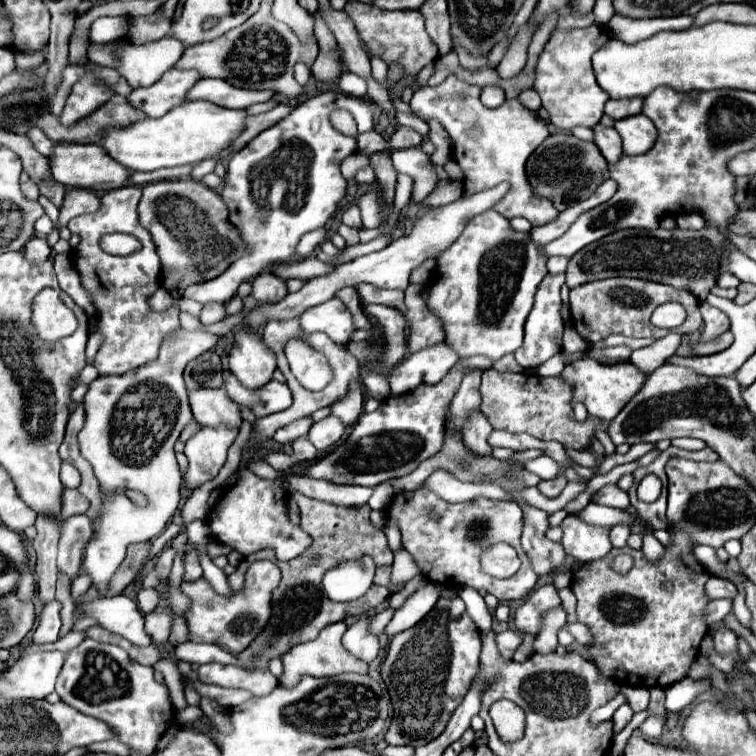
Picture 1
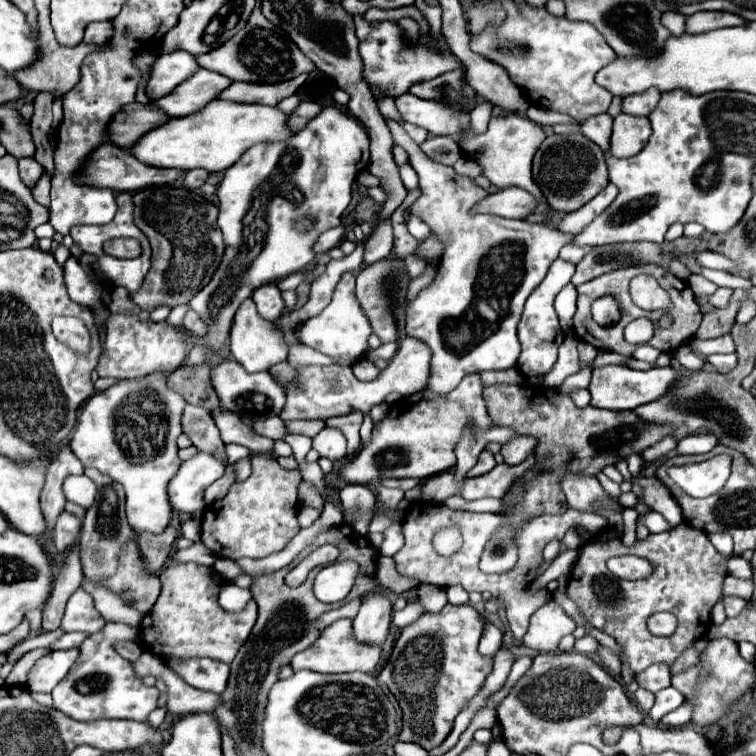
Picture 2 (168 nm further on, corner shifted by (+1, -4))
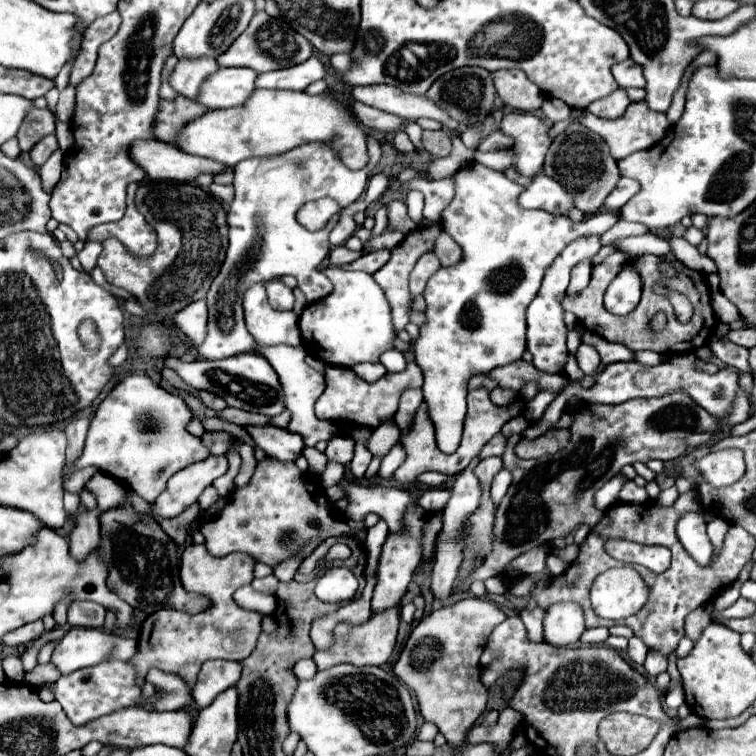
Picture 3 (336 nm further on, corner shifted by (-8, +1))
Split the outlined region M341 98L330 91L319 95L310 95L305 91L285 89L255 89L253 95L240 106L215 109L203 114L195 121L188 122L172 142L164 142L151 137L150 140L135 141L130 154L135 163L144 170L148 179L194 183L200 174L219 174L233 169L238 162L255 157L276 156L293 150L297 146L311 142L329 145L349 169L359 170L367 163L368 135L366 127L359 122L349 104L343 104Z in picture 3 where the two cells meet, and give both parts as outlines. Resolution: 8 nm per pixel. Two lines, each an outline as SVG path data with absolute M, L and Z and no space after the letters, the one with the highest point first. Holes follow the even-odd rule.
M255 89L253 95L240 106L234 108L215 109L203 114L195 121L188 122L172 141L178 149L189 154L210 158L211 161L223 163L228 169L233 169L238 162L255 157L276 156L293 150L297 146L311 142L321 142L329 145L349 169L359 170L367 163L368 135L366 127L359 122L349 104L343 104L341 98L330 91L319 95L310 95L305 91L285 89Z
M155 137L132 143L130 154L147 178L153 180L194 183L200 174L216 175L228 169L221 162L189 154Z

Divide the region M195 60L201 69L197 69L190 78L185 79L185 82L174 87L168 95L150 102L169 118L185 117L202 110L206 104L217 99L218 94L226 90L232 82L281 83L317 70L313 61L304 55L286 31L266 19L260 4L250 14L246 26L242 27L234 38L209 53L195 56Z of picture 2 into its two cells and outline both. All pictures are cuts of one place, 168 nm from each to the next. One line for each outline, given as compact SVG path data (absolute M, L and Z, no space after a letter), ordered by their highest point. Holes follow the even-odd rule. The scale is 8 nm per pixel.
M260 4L250 14L246 26L242 27L234 38L209 53L195 56L195 60L200 68L220 73L231 79L232 82L281 83L317 70L313 61L304 55L304 52L296 46L286 31L266 19Z
M208 69L197 71L185 82L174 87L168 95L151 100L151 104L162 110L169 118L185 117L195 111L202 110L206 104L218 98L232 80Z

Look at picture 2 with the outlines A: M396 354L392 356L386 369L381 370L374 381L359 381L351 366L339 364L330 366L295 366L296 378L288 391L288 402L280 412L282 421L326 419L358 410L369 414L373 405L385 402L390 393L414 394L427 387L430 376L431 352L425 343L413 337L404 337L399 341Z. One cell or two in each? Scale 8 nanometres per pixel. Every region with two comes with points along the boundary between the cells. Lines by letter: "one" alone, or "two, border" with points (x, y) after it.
A: one

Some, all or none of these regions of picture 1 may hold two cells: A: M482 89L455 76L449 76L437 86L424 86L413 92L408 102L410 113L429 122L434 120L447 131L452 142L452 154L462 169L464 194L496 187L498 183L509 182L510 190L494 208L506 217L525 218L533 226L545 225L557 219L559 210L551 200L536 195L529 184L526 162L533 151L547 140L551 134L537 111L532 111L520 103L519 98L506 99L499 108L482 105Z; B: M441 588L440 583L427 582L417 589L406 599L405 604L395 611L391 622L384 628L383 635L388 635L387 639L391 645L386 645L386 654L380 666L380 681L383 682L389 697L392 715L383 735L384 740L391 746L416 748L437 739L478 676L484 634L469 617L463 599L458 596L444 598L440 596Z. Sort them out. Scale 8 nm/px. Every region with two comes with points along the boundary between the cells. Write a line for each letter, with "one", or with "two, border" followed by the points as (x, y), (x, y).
A: one
B: two, border (440, 596), (433, 606), (412, 627), (394, 634), (389, 639)

